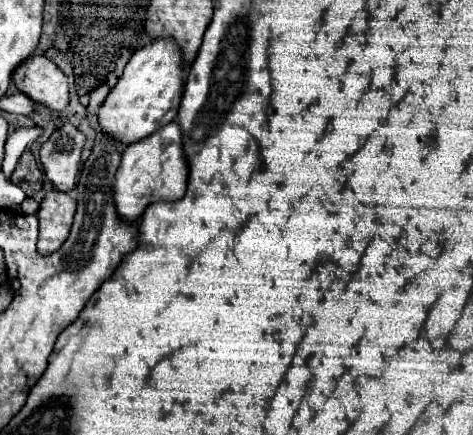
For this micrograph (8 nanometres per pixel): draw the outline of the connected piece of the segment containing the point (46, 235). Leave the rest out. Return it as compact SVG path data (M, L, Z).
M58 190L46 192L38 210L38 222L40 222L38 252L42 256L56 252L64 244L64 240L70 234L74 212L76 212L76 200L72 198L72 194Z

